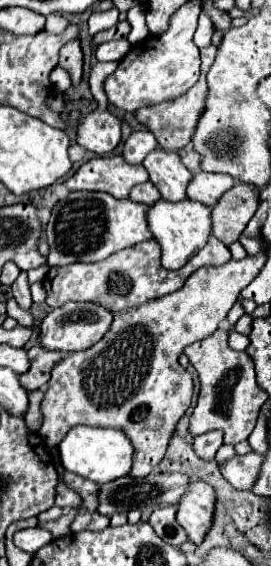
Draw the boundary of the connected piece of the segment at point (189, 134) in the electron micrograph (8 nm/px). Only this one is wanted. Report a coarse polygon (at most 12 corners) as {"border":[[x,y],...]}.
{"border":[[217,46],[201,48],[201,76],[183,96],[135,110],[165,150],[185,148],[209,94]]}

